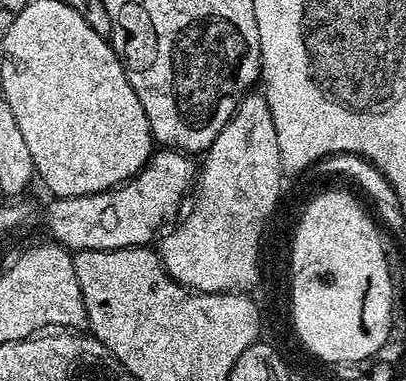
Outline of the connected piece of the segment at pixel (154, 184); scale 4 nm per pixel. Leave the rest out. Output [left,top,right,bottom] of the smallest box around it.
[43,149,197,253]

